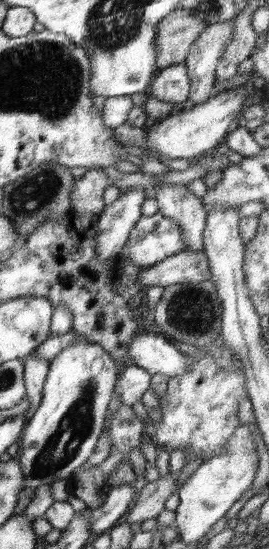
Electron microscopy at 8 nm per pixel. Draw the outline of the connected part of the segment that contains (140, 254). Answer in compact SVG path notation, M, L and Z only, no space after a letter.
M159 213L148 217L142 215L121 255L126 255L126 260L138 268L150 268L186 251L182 235L182 228L174 220Z

